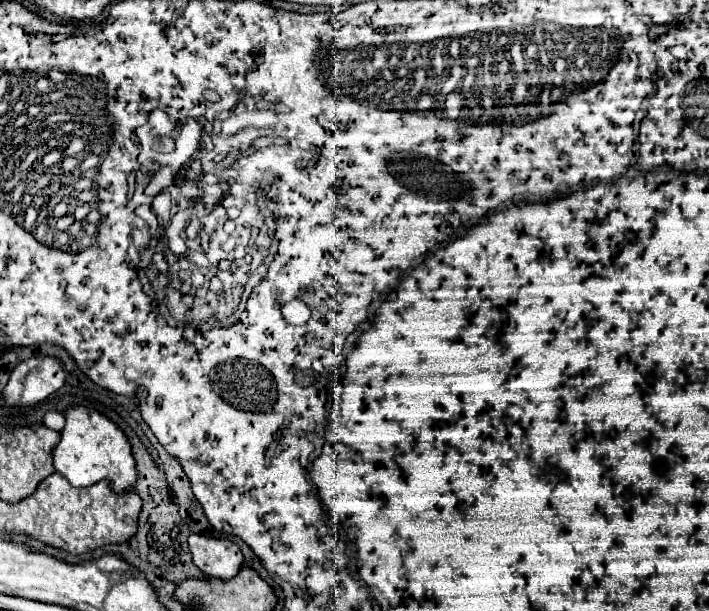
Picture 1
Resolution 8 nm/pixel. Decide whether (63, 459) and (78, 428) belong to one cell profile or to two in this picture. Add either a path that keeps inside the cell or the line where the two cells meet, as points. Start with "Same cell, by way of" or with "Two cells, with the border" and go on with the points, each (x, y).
Same cell, by way of (71, 437)

